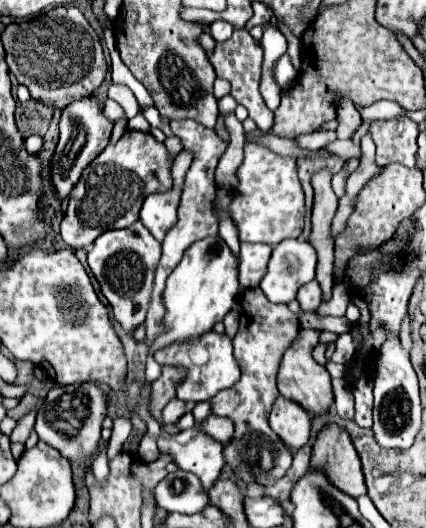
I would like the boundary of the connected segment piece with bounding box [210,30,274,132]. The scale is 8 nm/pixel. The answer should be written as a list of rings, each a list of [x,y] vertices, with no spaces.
[[[240,30],[232,34],[230,40],[226,42],[218,42],[216,50],[212,52],[210,58],[216,76],[218,78],[226,78],[232,84],[232,96],[236,98],[238,104],[242,104],[248,110],[248,116],[256,122],[256,126],[262,132],[268,132],[274,124],[274,114],[266,108],[260,92],[258,92],[258,84],[260,84],[260,72],[262,72],[262,46],[250,36],[250,34],[242,34]]]

